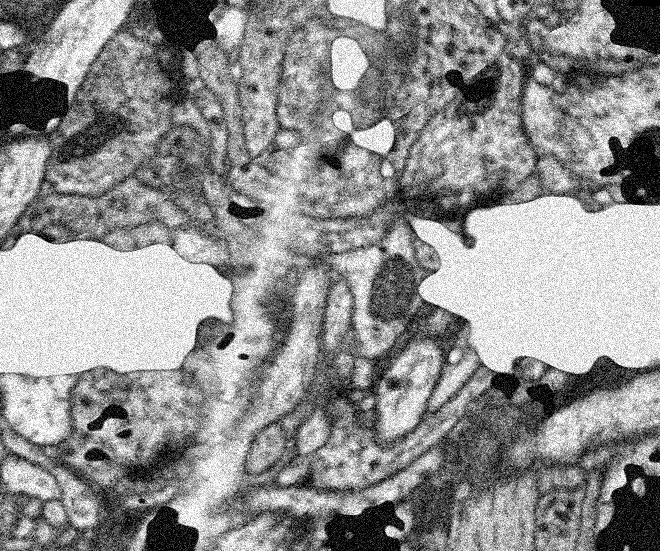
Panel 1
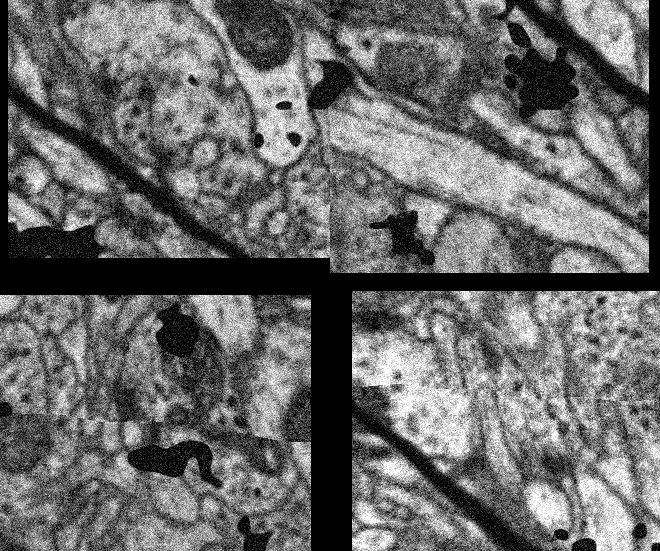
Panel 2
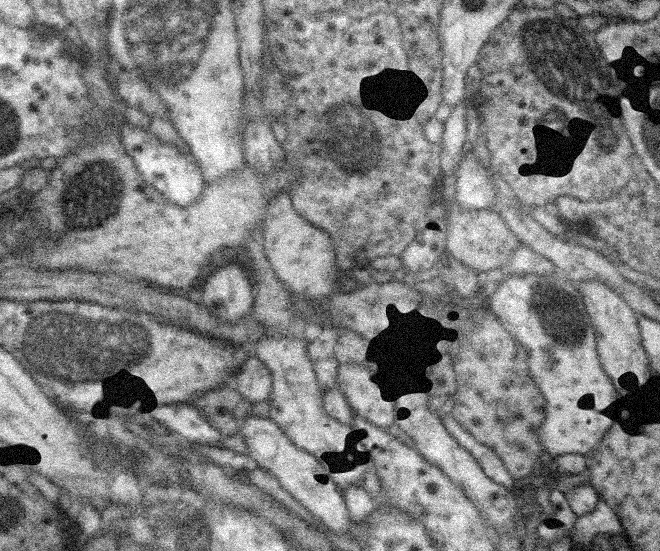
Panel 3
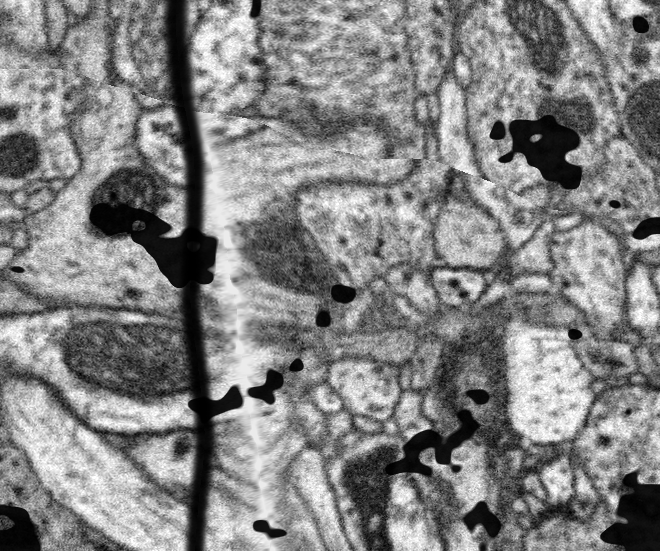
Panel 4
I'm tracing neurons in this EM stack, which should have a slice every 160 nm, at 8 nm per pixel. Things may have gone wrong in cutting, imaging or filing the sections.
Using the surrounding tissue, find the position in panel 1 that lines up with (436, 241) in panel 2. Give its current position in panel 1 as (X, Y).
(534, 536)

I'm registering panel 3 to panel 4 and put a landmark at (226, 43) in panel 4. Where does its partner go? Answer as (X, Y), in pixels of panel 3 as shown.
(279, 61)

